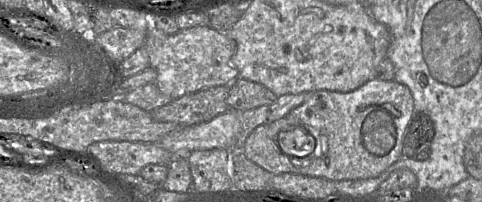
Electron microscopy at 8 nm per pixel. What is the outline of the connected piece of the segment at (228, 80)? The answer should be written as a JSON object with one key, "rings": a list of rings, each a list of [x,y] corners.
{"rings":[[[208,26],[179,30],[174,35],[149,31],[145,48],[150,67],[157,72],[156,85],[171,100],[216,86],[229,86],[239,78],[239,72],[232,64],[236,52],[235,41]]]}

